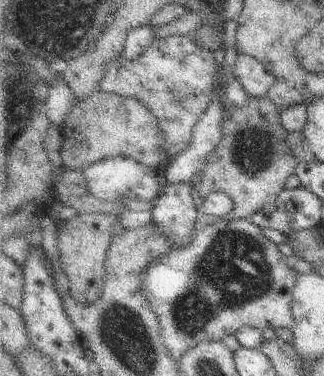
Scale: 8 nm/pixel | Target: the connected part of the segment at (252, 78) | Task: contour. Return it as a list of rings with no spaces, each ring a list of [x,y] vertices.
[[[234,54],[233,64],[236,68],[236,78],[249,97],[269,97],[278,78],[273,72],[267,70],[267,66],[259,58],[246,54]]]

